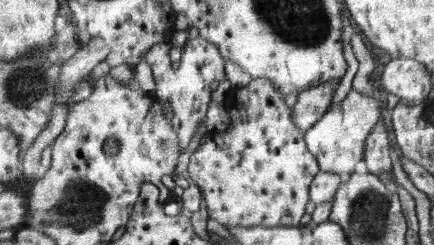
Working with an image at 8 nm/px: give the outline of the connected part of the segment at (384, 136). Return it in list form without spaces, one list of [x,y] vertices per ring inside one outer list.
[[[379,122],[369,134],[366,142],[364,160],[370,173],[379,175],[391,173],[393,161],[391,161],[391,143],[389,143],[389,131],[387,123]]]

